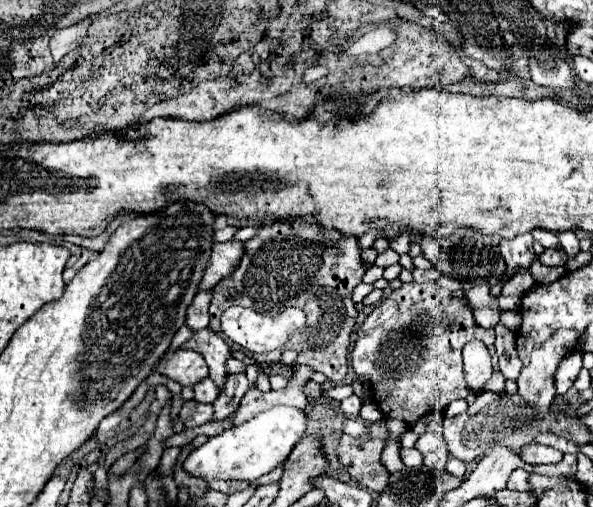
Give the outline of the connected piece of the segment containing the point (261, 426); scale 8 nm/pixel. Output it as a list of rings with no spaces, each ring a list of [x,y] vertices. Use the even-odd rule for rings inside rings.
[[[275,406],[263,414],[257,414],[249,422],[229,428],[219,436],[209,438],[203,446],[195,448],[183,462],[183,470],[191,476],[205,480],[245,480],[253,482],[263,474],[269,474],[283,460],[287,460],[293,446],[305,434],[305,412],[291,406]]]

